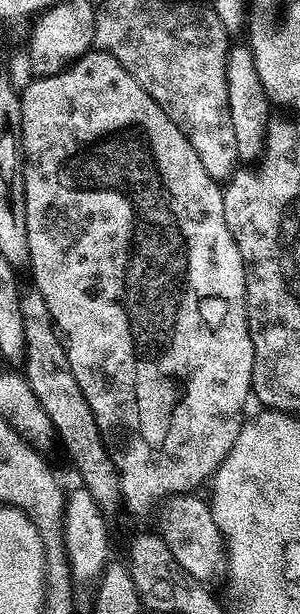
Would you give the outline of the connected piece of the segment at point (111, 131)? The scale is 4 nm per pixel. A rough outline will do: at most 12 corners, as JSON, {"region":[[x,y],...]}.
{"region":[[95,48],[21,91],[29,271],[126,509],[252,397],[223,186]]}

